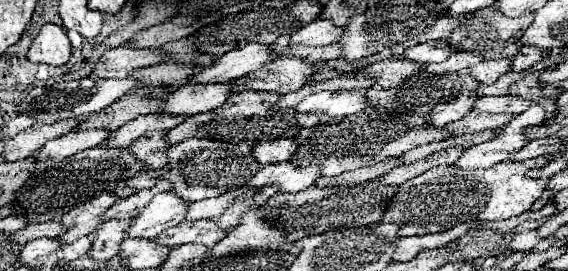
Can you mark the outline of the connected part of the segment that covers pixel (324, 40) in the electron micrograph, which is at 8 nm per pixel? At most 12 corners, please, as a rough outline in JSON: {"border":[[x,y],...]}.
{"border":[[318,19],[290,35],[292,45],[332,45],[344,29]]}

